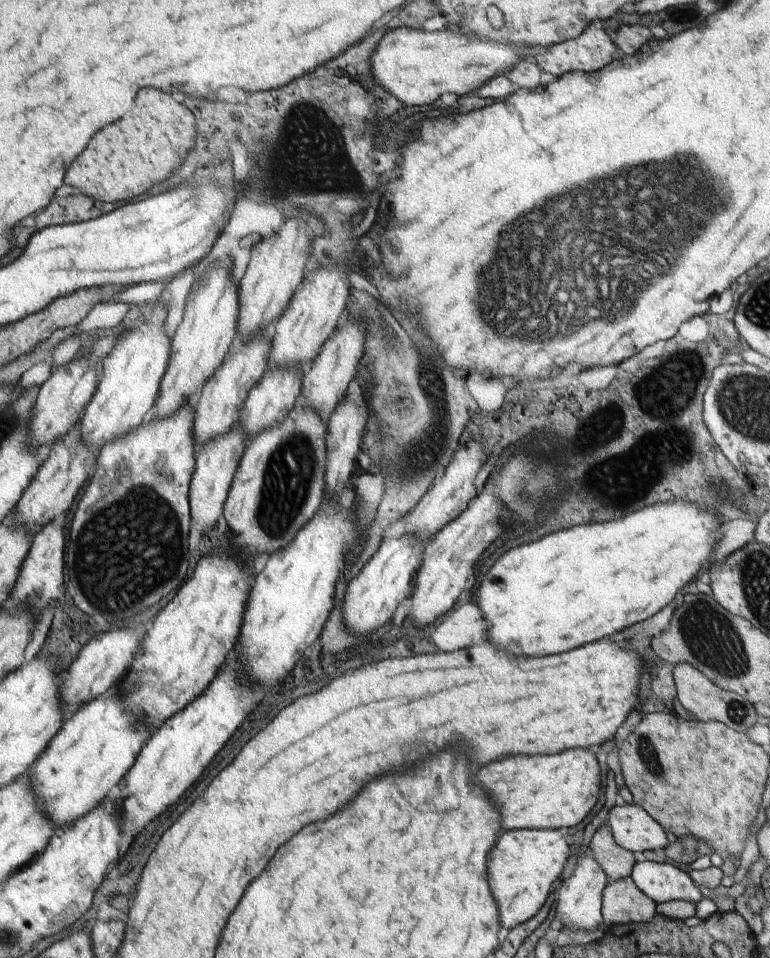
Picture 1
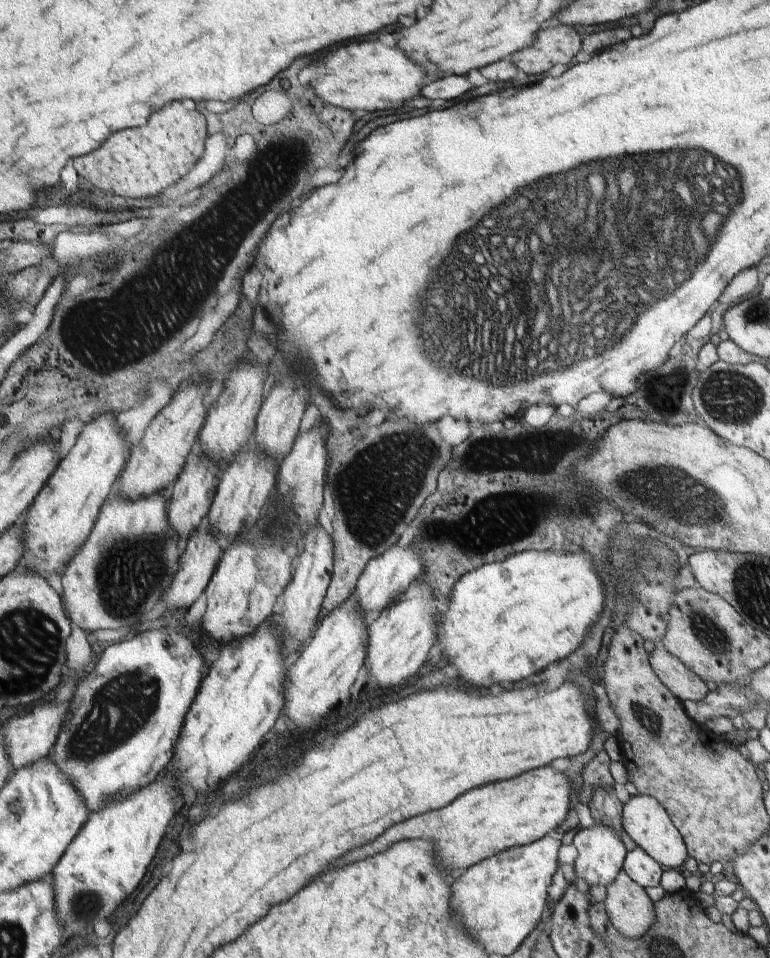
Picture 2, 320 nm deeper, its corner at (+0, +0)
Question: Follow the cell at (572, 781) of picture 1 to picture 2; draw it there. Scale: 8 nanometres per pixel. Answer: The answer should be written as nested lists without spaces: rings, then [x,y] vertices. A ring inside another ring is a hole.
[[[549,765],[503,781],[473,788],[460,795],[447,807],[431,810],[396,823],[370,843],[356,847],[342,858],[336,859],[324,872],[377,855],[386,851],[394,843],[422,839],[433,842],[439,864],[450,872],[450,879],[453,879],[467,868],[496,853],[530,844],[548,833],[554,833],[556,827],[573,813],[570,805],[572,799],[570,789],[570,782],[564,772],[556,771]]]

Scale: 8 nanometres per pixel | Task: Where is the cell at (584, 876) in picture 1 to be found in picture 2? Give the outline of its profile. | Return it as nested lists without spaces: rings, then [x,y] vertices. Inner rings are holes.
[[[596,823],[587,829],[581,829],[573,838],[578,850],[575,860],[575,874],[584,878],[590,888],[597,884],[610,884],[623,869],[628,851],[612,827]]]

